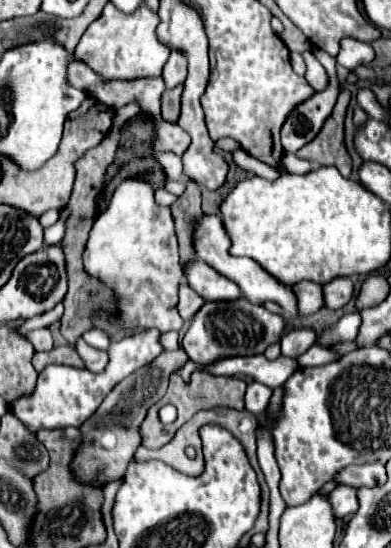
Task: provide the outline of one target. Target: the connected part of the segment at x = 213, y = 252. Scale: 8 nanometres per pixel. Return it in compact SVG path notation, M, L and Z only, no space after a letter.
M203 216L197 222L197 230L195 230L195 250L197 250L197 258L203 260L203 262L207 262L211 268L215 268L217 272L221 272L229 280L233 280L241 288L241 292L243 292L243 296L247 300L257 302L257 304L263 304L267 300L277 302L283 310L291 312L293 318L297 318L299 316L299 310L297 310L297 296L295 296L293 288L291 286L285 286L275 276L271 276L267 270L259 268L259 264L255 264L255 260L231 256L229 254L229 248L231 248L231 240L227 238L227 232L223 232L221 218L219 216Z

